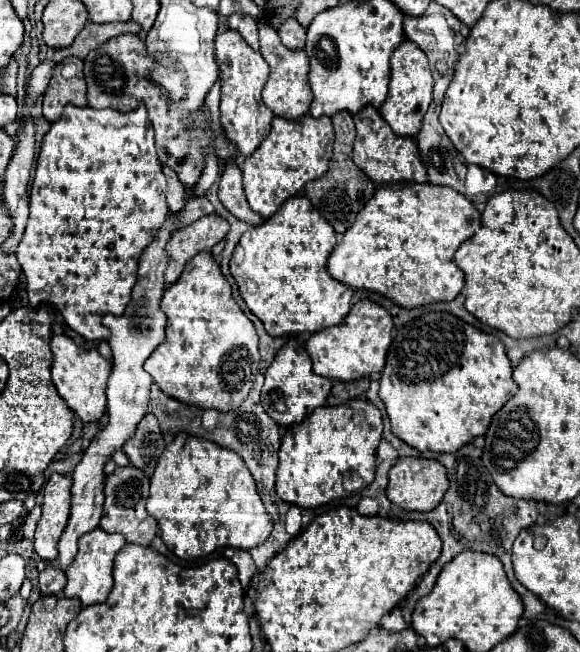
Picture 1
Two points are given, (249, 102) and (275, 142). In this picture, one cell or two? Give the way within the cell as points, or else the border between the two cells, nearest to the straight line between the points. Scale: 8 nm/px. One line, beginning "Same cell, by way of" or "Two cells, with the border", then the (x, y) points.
Two cells, with the border (242, 159), (252, 155), (262, 144), (262, 141), (266, 139), (271, 131), (271, 124), (275, 116)

